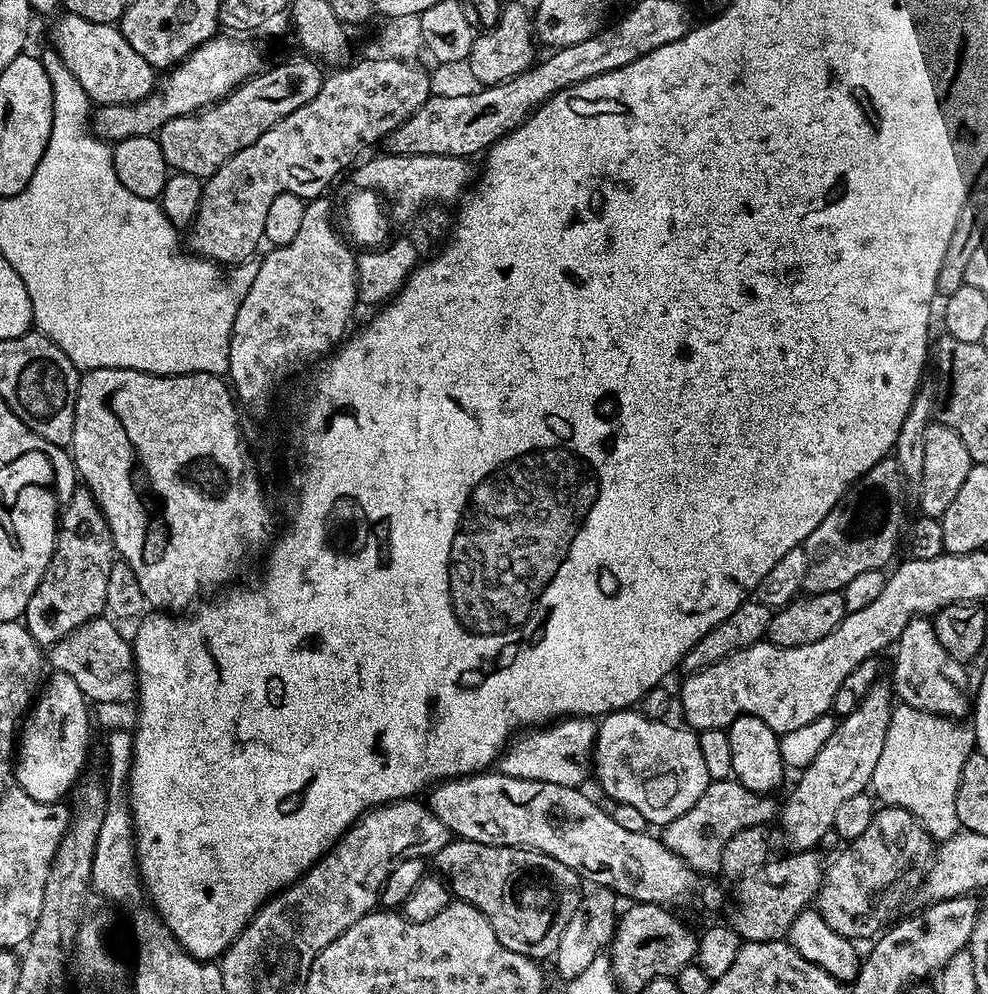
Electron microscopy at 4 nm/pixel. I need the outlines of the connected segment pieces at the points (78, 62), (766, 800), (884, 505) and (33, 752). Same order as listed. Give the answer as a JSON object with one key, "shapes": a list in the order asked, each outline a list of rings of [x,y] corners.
{"shapes":[[[[69,11],[63,15],[57,15],[52,24],[51,47],[64,60],[70,74],[78,78],[78,86],[86,90],[93,105],[133,104],[153,92],[158,84],[157,73],[152,64],[126,42],[116,24],[90,22]]],[[[734,778],[713,780],[706,786],[702,798],[698,798],[698,802],[694,802],[694,806],[686,810],[686,814],[663,825],[664,845],[678,854],[678,858],[686,861],[693,872],[719,873],[722,850],[726,850],[726,842],[730,842],[730,838],[738,834],[738,830],[746,830],[750,826],[768,826],[771,825],[771,820],[773,823],[777,819],[778,804],[772,799],[771,795],[746,790],[746,786],[742,786]]],[[[893,458],[882,459],[866,470],[864,477],[845,492],[834,510],[830,510],[814,534],[810,534],[807,547],[820,548],[820,553],[811,561],[803,591],[839,592],[846,582],[851,582],[865,570],[887,569],[893,563],[896,547],[902,544],[902,533],[906,528],[904,512],[904,479],[898,462]]],[[[53,671],[51,675],[49,680],[47,677],[42,691],[35,697],[30,715],[23,721],[22,731],[18,736],[22,746],[17,747],[14,753],[15,783],[22,790],[26,790],[30,798],[38,798],[38,802],[47,804],[63,801],[81,779],[80,771],[83,770],[84,759],[88,756],[88,708],[90,709],[89,701],[84,699],[82,690],[78,690],[70,674]]]]}

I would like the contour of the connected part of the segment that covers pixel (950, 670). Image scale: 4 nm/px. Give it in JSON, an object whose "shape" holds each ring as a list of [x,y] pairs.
{"shape":[[[916,616],[909,622],[896,640],[895,652],[890,683],[901,705],[944,717],[964,718],[969,715],[970,688],[968,692],[968,672],[964,669],[967,667],[955,660],[942,642],[938,642],[935,623],[929,617]]]}

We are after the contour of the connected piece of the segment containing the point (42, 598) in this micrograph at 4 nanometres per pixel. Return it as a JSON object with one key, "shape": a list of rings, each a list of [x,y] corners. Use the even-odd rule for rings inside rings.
{"shape":[[[87,486],[77,487],[63,505],[56,530],[56,545],[50,558],[50,566],[46,566],[46,574],[42,574],[42,582],[34,594],[30,594],[30,602],[26,606],[22,623],[28,629],[34,642],[41,646],[58,643],[66,634],[70,634],[78,626],[97,619],[106,606],[106,585],[110,579],[110,566],[114,562],[114,545],[108,519],[100,509],[100,501]]]}

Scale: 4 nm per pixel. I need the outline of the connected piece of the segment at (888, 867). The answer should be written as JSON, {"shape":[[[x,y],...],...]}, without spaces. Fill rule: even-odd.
{"shape":[[[884,806],[876,811],[863,834],[847,841],[843,847],[833,858],[832,865],[829,863],[825,867],[824,880],[820,883],[820,892],[814,904],[830,930],[838,930],[838,934],[853,942],[871,941],[897,919],[896,911],[903,906],[904,899],[911,894],[912,888],[919,889],[923,885],[924,876],[932,865],[934,841],[907,810]]]}

